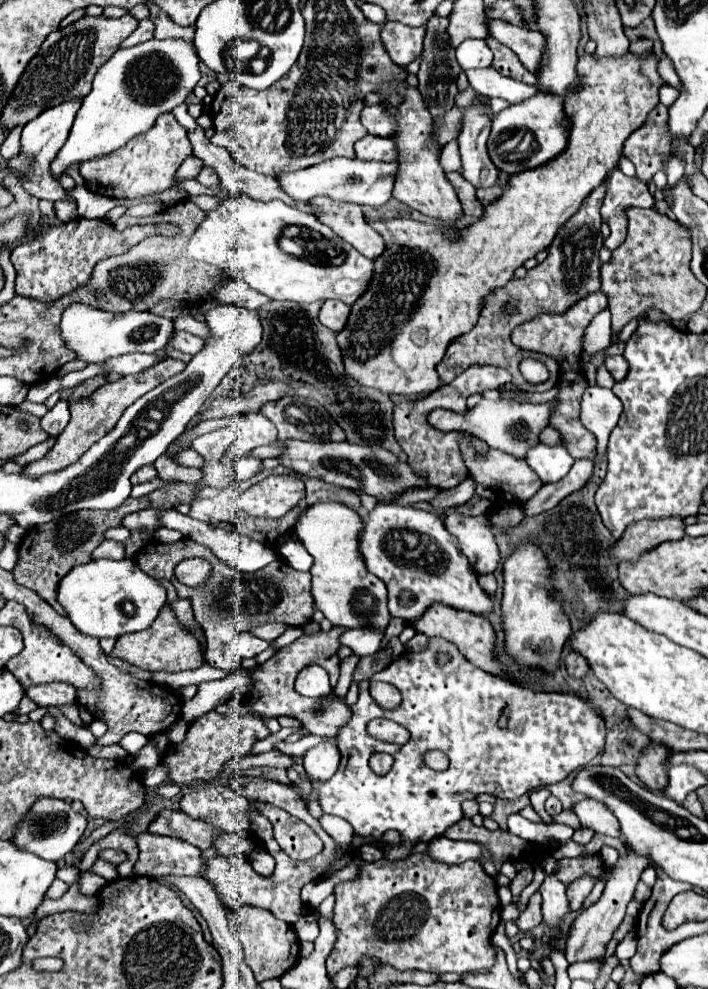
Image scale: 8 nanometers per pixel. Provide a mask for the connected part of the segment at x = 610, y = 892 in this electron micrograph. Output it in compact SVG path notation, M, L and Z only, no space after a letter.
M628 851L628 855L624 859L618 859L618 863L614 865L614 875L606 881L606 889L604 889L602 897L598 899L598 903L594 903L590 909L582 909L576 915L576 919L568 931L568 939L566 939L566 961L568 963L602 959L606 955L606 947L608 947L614 931L622 923L628 903L634 899L634 887L640 879L640 873L644 867L648 867L648 859L634 855L632 851Z

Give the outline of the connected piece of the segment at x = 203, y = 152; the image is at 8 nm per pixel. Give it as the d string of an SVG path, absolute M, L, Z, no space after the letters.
M198 127L198 129L196 129L194 133L190 133L188 137L190 137L190 143L192 143L194 155L196 155L196 157L200 157L200 159L204 161L204 167L210 167L210 169L220 177L220 187L222 187L222 189L226 189L230 195L244 193L244 195L248 195L248 197L252 197L252 199L260 199L260 201L282 199L284 203L294 205L294 207L298 207L300 211L308 211L308 213L312 211L312 209L308 207L308 203L292 201L292 199L290 199L290 197L280 189L280 185L278 185L278 181L276 181L274 177L270 177L270 175L262 175L262 173L256 173L256 171L250 171L250 169L244 169L244 167L240 167L238 163L234 163L234 159L230 157L230 153L228 153L226 149L216 147L216 145L212 145L212 143L208 141L208 137L204 135L204 129L202 129L202 127Z

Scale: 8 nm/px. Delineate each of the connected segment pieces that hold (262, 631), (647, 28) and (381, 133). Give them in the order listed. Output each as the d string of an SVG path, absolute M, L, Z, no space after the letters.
M270 623L270 625L262 625L262 627L252 629L252 633L258 635L260 639L264 639L264 641L272 641L272 639L276 639L278 635L282 635L284 631L286 631L286 627L284 627L282 623Z
M646 17L638 27L626 27L624 31L626 31L626 37L630 41L634 41L634 39L652 39L652 41L656 41L658 39L652 17Z
M364 107L360 113L360 121L366 127L368 133L378 135L378 137L390 137L396 129L394 129L394 119L382 115L382 111L374 111L372 107Z

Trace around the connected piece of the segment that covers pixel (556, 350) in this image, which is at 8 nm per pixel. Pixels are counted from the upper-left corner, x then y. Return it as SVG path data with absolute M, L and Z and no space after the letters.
M596 291L596 293L590 293L586 299L580 299L578 303L574 303L574 307L570 307L570 311L566 311L562 315L542 313L542 315L536 315L530 323L518 325L512 331L512 341L516 347L522 347L522 349L534 351L534 353L544 353L544 355L556 359L560 365L560 383L558 383L556 403L554 403L554 409L550 415L550 427L560 431L562 443L566 443L566 447L570 449L570 455L574 459L596 455L594 435L590 435L590 431L586 431L586 427L582 427L578 415L580 415L580 399L588 387L588 381L586 381L584 371L582 371L584 331L590 325L590 321L604 307L606 307L606 295L602 291Z

